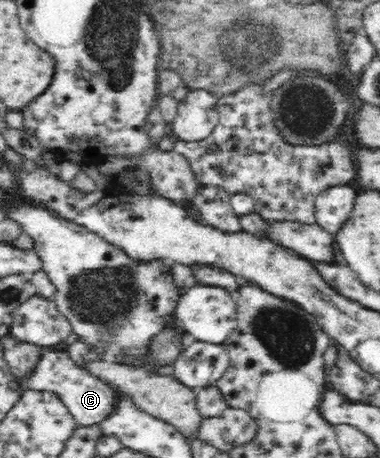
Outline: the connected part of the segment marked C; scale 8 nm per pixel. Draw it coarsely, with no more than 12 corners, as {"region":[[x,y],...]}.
{"region":[[45,349],[24,388],[56,392],[78,426],[106,420],[118,391],[66,350]]}

